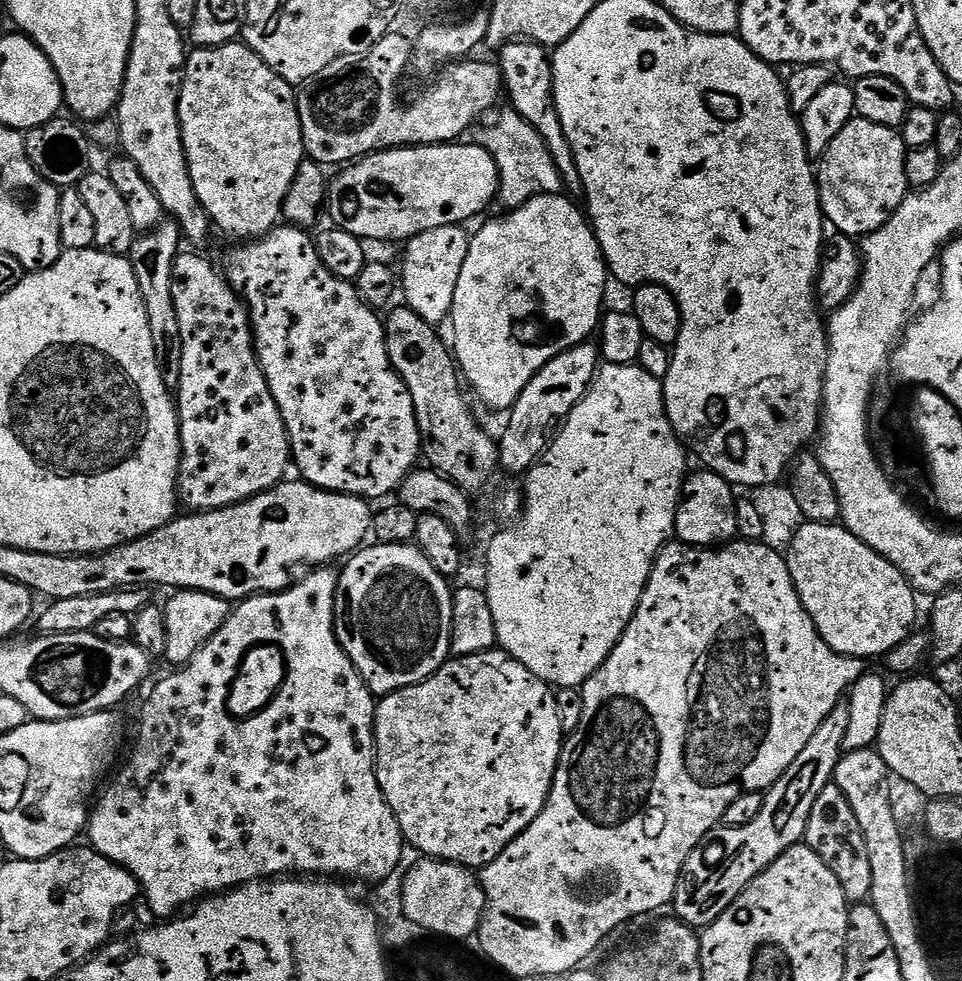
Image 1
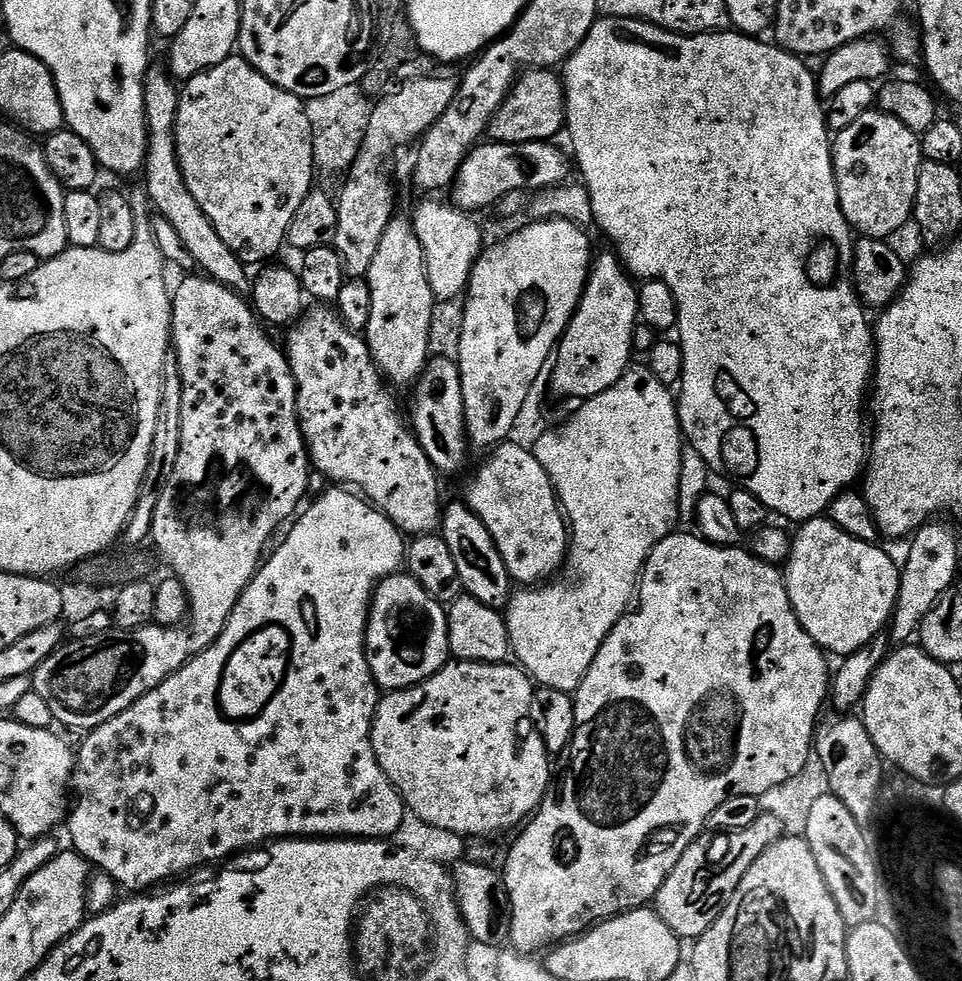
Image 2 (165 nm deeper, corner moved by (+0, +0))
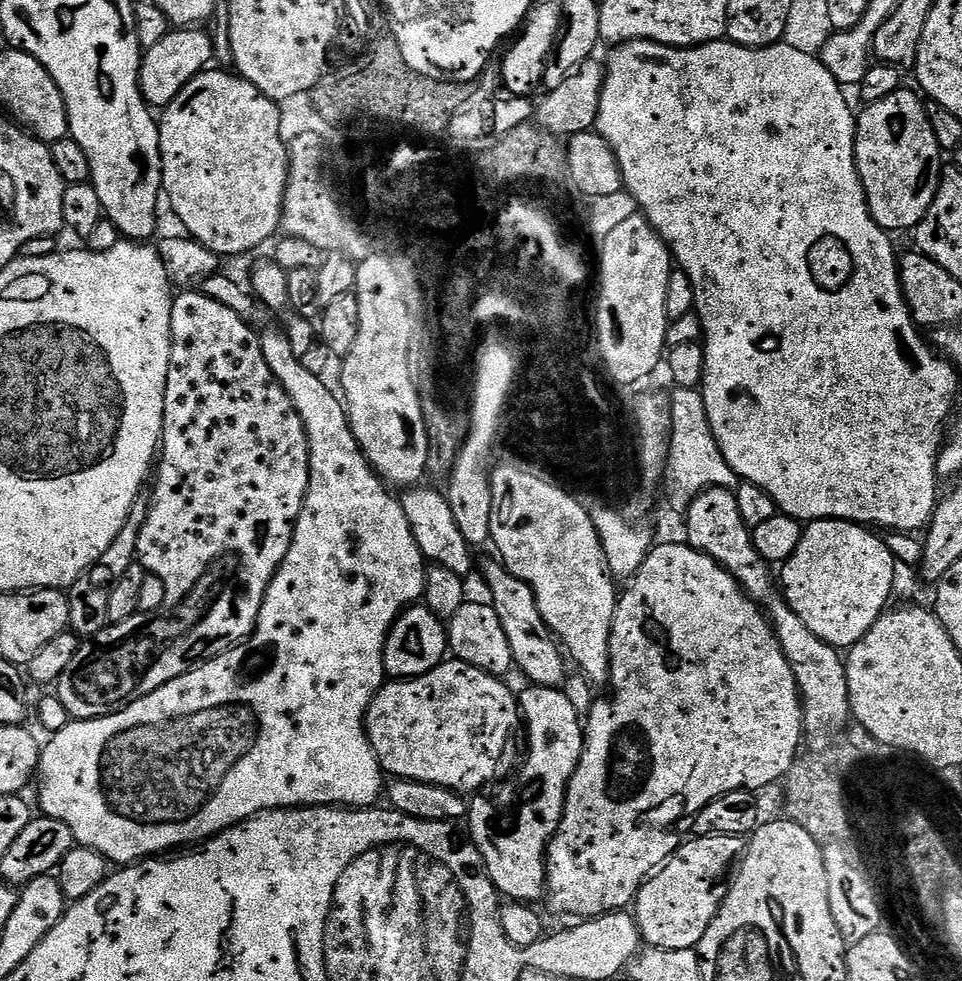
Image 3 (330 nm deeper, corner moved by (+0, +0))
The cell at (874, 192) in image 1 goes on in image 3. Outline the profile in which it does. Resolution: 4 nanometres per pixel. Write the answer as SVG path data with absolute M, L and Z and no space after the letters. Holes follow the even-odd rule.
M901 86L894 94L867 105L863 110L864 113L856 116L856 165L870 214L874 222L889 234L915 229L924 221L926 210L930 210L934 202L942 171L942 149L934 134L929 105L919 91L911 92L908 86Z

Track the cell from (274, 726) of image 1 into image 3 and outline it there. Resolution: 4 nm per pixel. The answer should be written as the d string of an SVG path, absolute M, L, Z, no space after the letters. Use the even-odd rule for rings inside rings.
M268 328L259 333L262 346L262 358L266 358L266 366L270 366L270 374L278 378L282 390L294 402L294 410L298 410L298 418L302 418L304 433L308 439L308 489L300 517L296 519L296 529L292 535L292 545L286 558L278 566L270 586L266 590L266 598L262 602L262 610L258 614L256 629L247 640L235 644L221 656L205 660L196 668L191 668L186 674L166 682L166 686L158 686L150 694L138 698L130 706L109 716L99 716L93 720L77 720L64 725L62 730L51 733L52 740L43 745L38 769L38 784L40 780L40 808L45 817L64 822L70 828L75 843L81 848L103 856L106 861L116 866L127 866L143 862L149 858L159 857L170 848L182 847L183 844L207 842L214 836L219 836L235 824L250 820L260 812L273 812L275 808L371 808L381 803L386 792L386 773L380 767L376 751L368 741L368 708L372 699L380 693L386 683L384 670L384 647L388 641L390 630L405 608L411 608L424 595L424 573L426 561L418 542L414 538L414 530L410 530L410 522L402 510L399 499L391 496L383 480L372 471L364 458L364 453L356 446L356 439L348 421L348 410L339 395L328 389L327 379L323 375L312 374L302 366L302 362L294 354L294 349L283 331L275 332Z

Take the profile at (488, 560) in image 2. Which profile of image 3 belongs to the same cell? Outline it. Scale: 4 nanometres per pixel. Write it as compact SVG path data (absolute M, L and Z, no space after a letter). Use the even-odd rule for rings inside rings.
M488 560L484 564L484 584L488 587L489 594L492 595L490 597L491 606L497 612L498 619L502 622L503 633L506 634L507 641L510 642L515 667L524 671L532 684L541 684L547 688L560 688L566 680L566 671L564 672L566 656L556 637L546 626L542 614L538 614L538 602L534 598L534 590L530 590L530 586L526 586L526 582L522 582L517 576L510 574L503 563L493 560Z

